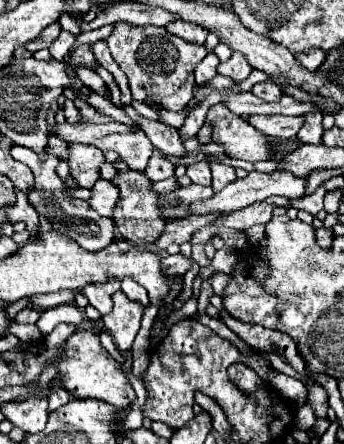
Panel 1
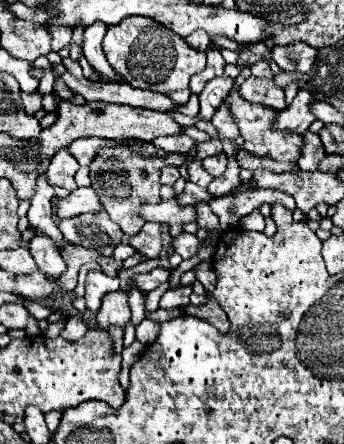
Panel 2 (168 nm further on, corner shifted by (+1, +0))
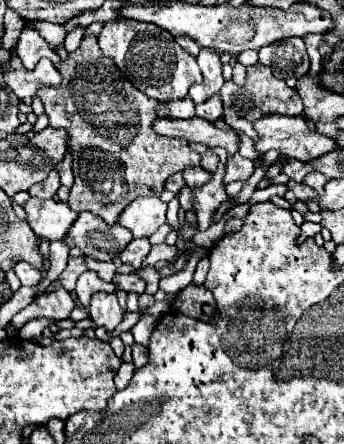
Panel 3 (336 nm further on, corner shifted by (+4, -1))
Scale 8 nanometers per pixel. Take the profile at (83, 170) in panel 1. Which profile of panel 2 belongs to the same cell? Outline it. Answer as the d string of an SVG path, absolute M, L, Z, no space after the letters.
M68 149L58 151L48 167L48 183L50 185L60 185L66 187L68 191L74 191L78 185L74 181L74 173L78 171L78 161L70 155Z

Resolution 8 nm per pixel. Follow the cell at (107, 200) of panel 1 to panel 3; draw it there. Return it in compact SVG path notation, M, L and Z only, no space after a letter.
M29 198L23 210L27 212L31 230L47 240L61 240L77 218L77 212L73 212L67 202L55 200Z

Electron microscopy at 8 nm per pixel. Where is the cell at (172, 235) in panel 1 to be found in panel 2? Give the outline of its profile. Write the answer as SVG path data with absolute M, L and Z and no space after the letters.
M146 223L142 231L130 239L130 245L146 257L156 257L156 253L162 251L162 227L164 225L158 223Z

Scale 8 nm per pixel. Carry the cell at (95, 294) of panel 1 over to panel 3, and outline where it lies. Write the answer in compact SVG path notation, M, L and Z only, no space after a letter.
M83 272L83 274L79 276L75 292L77 292L79 302L81 302L85 308L89 308L89 298L91 298L95 292L99 292L99 290L103 290L103 292L115 292L115 286L113 286L111 282L101 280L101 278L97 276L97 272Z

